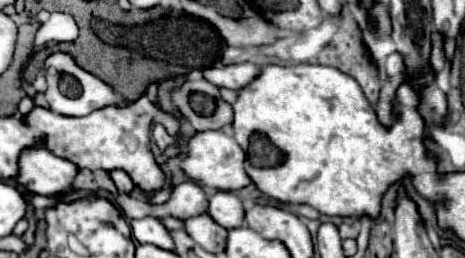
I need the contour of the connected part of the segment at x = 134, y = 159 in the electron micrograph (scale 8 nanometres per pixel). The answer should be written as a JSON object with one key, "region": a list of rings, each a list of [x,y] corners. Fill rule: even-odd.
{"region":[[[143,95],[141,99],[137,99],[127,107],[103,107],[85,117],[65,117],[49,109],[35,107],[25,117],[25,123],[31,127],[37,125],[45,131],[43,145],[57,157],[69,159],[75,165],[87,167],[91,171],[123,169],[137,187],[151,193],[151,191],[159,191],[167,179],[165,171],[155,161],[149,147],[149,125],[153,123],[155,117],[159,117],[159,113],[161,111]]]}

